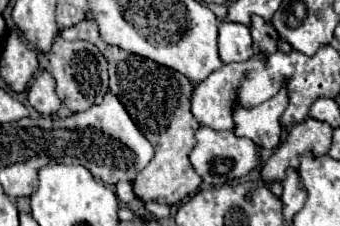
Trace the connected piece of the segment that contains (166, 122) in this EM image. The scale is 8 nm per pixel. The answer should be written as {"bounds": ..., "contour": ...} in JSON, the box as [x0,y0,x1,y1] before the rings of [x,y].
{"bounds":[61,19,201,205],"contour":[[[93,19],[63,29],[61,37],[67,41],[91,41],[103,53],[109,63],[109,89],[125,105],[139,131],[143,131],[145,137],[155,145],[155,157],[133,181],[135,197],[143,203],[157,201],[163,205],[177,205],[179,201],[183,201],[201,185],[201,177],[193,171],[189,163],[189,151],[195,145],[195,129],[199,127],[189,111],[189,97],[193,91],[191,81],[169,67],[127,53],[125,49],[119,49],[115,45],[107,45],[99,37],[99,27]]]}

